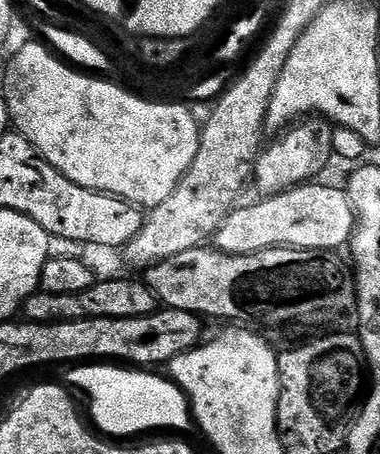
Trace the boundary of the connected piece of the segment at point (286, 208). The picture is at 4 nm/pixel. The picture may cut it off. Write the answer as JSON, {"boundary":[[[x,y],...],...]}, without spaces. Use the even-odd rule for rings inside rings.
{"boundary":[[[320,184],[298,185],[273,197],[256,199],[253,205],[241,204],[218,227],[214,238],[215,248],[230,255],[254,255],[263,249],[343,250],[343,245],[345,248],[351,242],[352,234],[356,231],[356,208],[343,188],[335,189],[332,185]]]}

